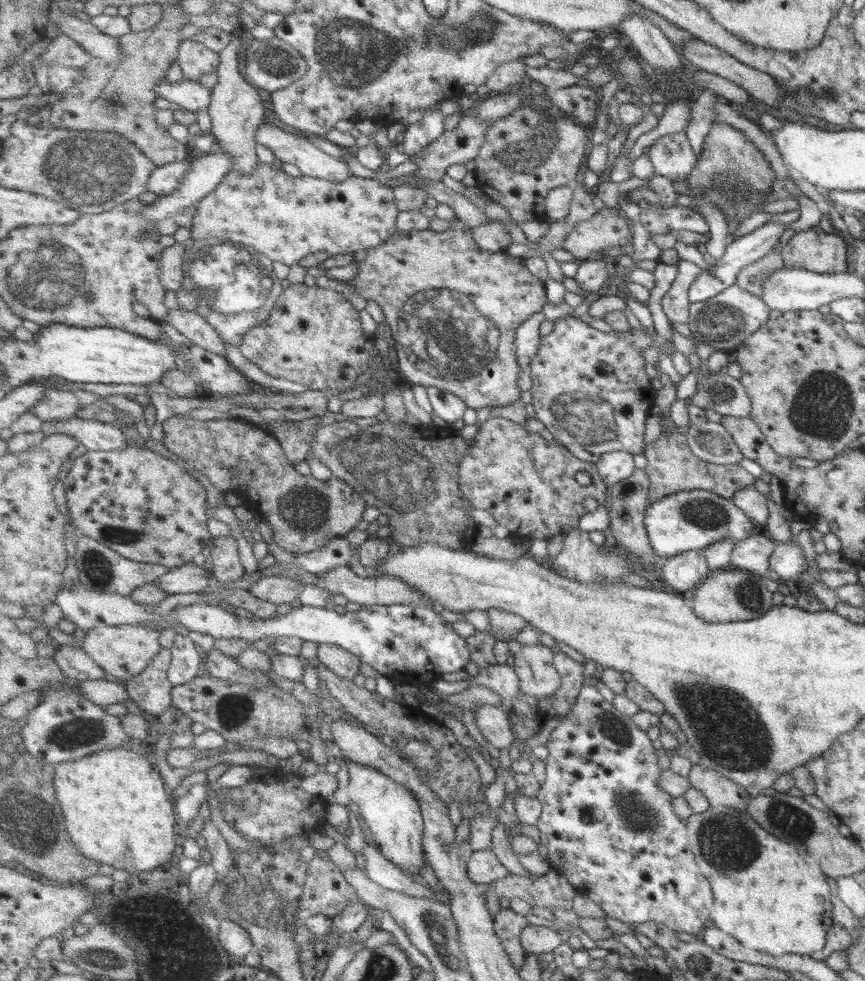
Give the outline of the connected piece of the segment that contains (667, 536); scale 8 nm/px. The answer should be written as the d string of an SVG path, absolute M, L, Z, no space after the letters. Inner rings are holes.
M702 489L684 490L653 502L646 511L646 524L656 552L668 559L671 556L703 549L712 543L731 540L734 544L757 534L761 528L752 524L747 513L742 512L732 499Z

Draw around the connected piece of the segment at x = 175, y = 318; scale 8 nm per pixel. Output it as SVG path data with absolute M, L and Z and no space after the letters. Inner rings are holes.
M182 308L170 309L168 318L182 334L191 338L195 344L210 349L212 352L221 353L228 360L224 337L219 330L200 311L188 311Z

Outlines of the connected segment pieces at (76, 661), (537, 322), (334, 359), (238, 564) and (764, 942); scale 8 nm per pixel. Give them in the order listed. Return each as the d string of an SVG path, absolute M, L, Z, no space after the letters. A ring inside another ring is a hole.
M70 643L57 648L58 652L54 658L68 677L78 679L79 681L108 678L109 672L86 653L86 650L81 647L81 643Z
M539 312L517 330L519 363L523 370L530 370L531 362L542 346L543 336L540 334L540 328L542 328L544 320L546 320L546 316Z
M298 282L291 283L280 295L272 316L246 334L240 349L248 360L275 378L300 383L316 391L329 389L337 393L353 390L358 378L368 372L372 360L370 351L376 346L375 338L364 330L360 310L344 294Z
M232 536L219 537L213 541L211 558L215 582L232 584L246 575L246 568L238 552L238 542Z
M710 807L702 814L694 813L687 821L694 852L698 852L698 864L702 864L702 872L710 876L709 883L714 884L712 925L733 936L742 946L773 957L811 955L824 948L826 934L833 925L830 887L818 862L802 845L786 846L783 840L776 840L770 832L764 832L749 813L735 808Z

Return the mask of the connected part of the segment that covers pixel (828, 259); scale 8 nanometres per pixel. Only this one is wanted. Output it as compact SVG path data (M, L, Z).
M819 226L797 232L781 248L783 266L818 274L846 273L848 242L834 233L828 234Z

